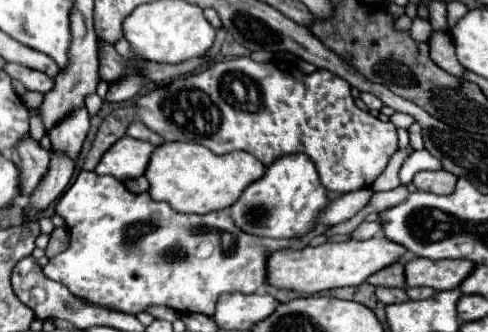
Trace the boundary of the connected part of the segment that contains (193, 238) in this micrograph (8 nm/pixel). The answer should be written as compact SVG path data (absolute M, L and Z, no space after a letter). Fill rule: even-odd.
M84 171L72 187L60 197L56 215L66 221L70 245L64 253L50 259L44 275L64 283L74 295L114 311L138 315L152 305L166 305L180 313L215 313L216 301L222 293L254 293L266 281L266 257L272 251L294 247L296 239L260 239L240 231L228 211L212 211L206 215L186 215L174 211L168 203L156 203L148 193L130 193L122 181L114 177L98 177L94 171ZM200 243L214 245L208 257L200 257Z

